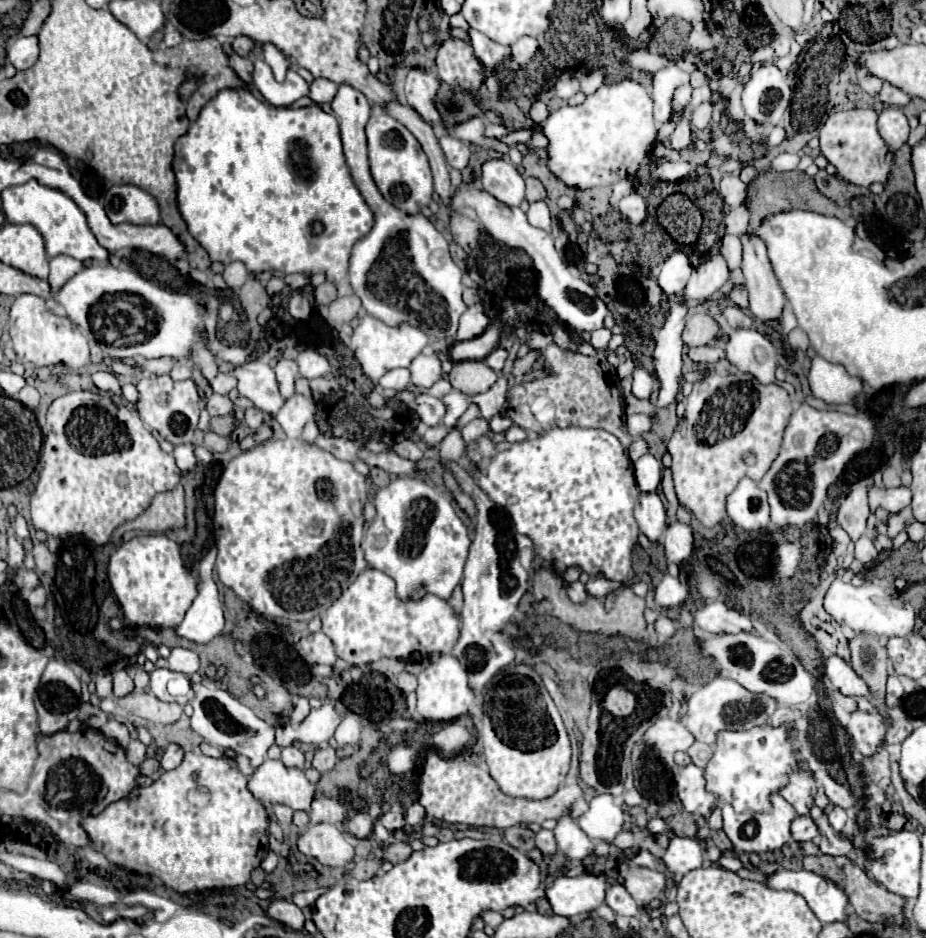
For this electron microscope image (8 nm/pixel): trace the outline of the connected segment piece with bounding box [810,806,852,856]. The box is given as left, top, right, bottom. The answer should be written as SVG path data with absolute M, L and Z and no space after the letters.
M814 806L810 816L814 818L814 822L818 824L818 832L820 832L820 838L816 838L816 844L818 848L824 852L824 854L844 854L844 852L850 852L852 850L852 842L850 840L844 840L844 838L838 838L838 834L832 830L832 826L828 824L826 820L826 814Z

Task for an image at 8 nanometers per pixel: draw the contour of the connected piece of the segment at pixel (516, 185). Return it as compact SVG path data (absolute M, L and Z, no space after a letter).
M490 158L482 164L482 186L508 206L520 206L524 200L524 178L508 160Z

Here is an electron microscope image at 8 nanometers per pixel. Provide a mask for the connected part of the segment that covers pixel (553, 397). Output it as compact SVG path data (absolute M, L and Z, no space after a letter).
M556 344L540 350L540 362L548 364L548 374L532 382L516 382L508 386L504 414L524 430L546 432L554 426L580 426L580 428L604 428L614 434L622 444L628 444L628 432L624 428L624 412L620 410L620 390L616 370L602 356L584 356L574 350L564 350Z

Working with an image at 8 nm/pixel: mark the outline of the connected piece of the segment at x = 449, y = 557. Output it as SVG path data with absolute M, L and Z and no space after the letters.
M398 476L388 486L378 488L374 506L376 516L368 524L362 540L368 568L392 576L400 600L422 600L422 596L434 594L448 602L452 590L462 580L464 562L472 544L452 502L424 478Z

